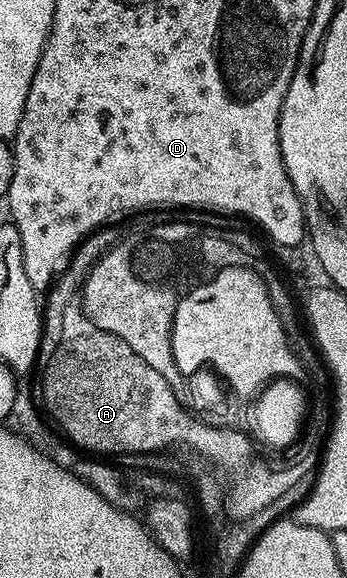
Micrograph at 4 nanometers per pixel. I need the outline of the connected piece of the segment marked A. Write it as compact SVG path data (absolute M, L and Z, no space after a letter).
M106 225L96 231L92 231L82 241L69 257L65 270L56 276L55 282L47 292L47 298L43 303L43 334L41 336L40 351L45 354L45 403L49 403L49 411L65 423L65 428L60 432L72 446L82 447L85 453L92 453L97 457L109 457L107 455L145 455L149 450L169 451L172 443L193 443L193 447L201 447L205 455L211 456L213 463L225 466L227 473L224 478L230 483L229 492L223 499L223 506L233 510L233 515L249 515L249 511L257 511L257 507L265 507L273 495L281 495L289 483L297 483L297 475L305 471L307 461L297 463L297 467L289 467L289 471L265 471L261 463L253 460L249 455L249 443L245 443L244 430L238 435L232 435L230 431L205 431L197 419L187 423L189 431L181 431L183 427L182 417L177 410L177 403L171 397L157 399L156 378L151 376L150 364L143 361L143 357L133 355L125 343L117 343L111 335L101 334L89 323L81 323L77 319L77 307L69 307L73 303L73 291L77 291L77 283L81 283L85 271L89 271L89 263L100 261L109 250L119 242L119 234L113 225Z

